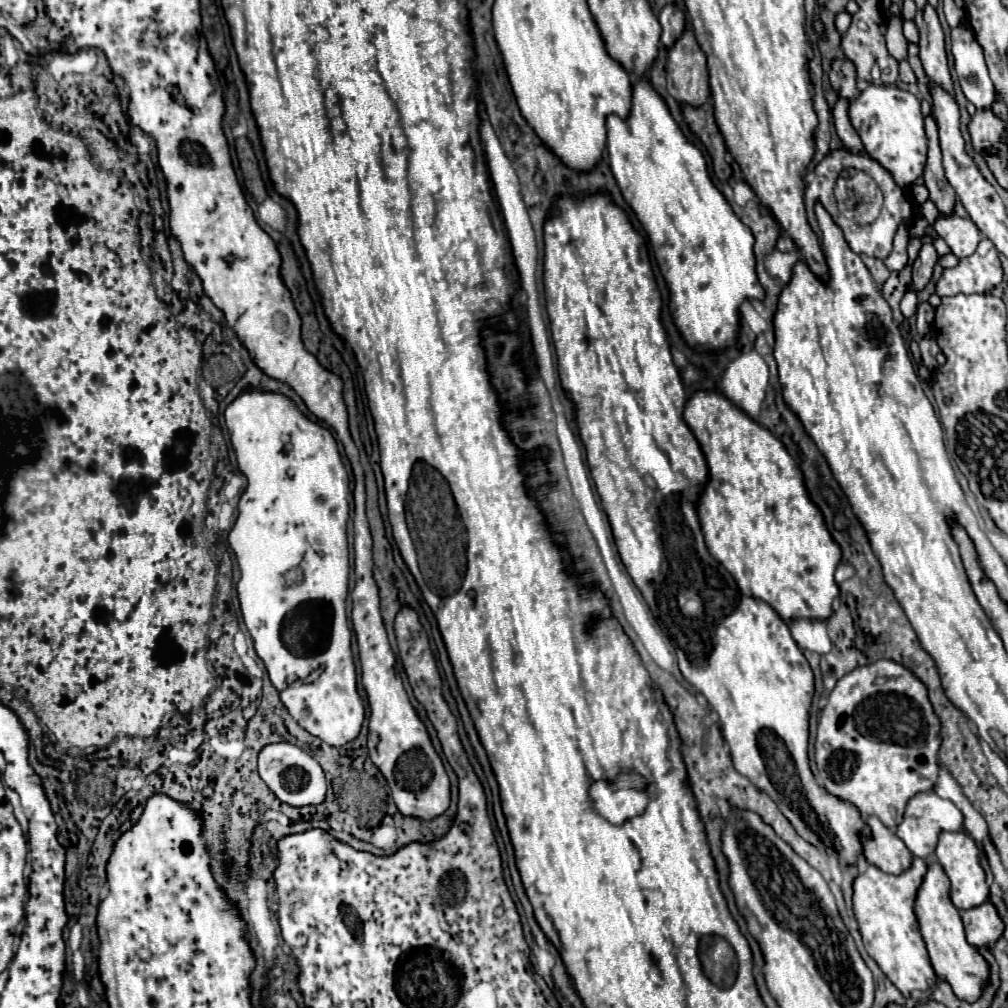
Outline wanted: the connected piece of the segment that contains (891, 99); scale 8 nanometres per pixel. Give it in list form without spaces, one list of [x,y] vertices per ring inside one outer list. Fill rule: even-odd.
[[[868,85],[850,103],[848,117],[852,121],[852,127],[860,135],[868,157],[878,161],[894,177],[896,185],[900,185],[902,189],[910,189],[912,181],[922,175],[928,151],[920,101],[912,93],[898,87]]]

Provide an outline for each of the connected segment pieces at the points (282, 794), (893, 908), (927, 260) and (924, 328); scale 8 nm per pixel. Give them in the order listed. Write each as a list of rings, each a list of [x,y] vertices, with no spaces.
[[[272,743],[266,745],[258,753],[258,773],[270,791],[282,801],[292,807],[306,807],[306,805],[320,805],[326,799],[326,775],[320,763],[310,757],[306,751],[298,749],[292,743]]]
[[[912,859],[912,865],[900,873],[890,875],[874,865],[854,879],[852,907],[868,955],[878,963],[882,973],[908,997],[910,991],[928,991],[936,985],[936,973],[930,965],[926,945],[922,941],[918,921],[914,915],[914,899],[918,885],[926,873],[926,861]]]
[[[924,243],[916,261],[914,261],[914,267],[912,267],[912,285],[914,285],[916,291],[920,291],[928,283],[936,261],[938,261],[938,253],[936,253],[934,245]]]
[[[922,303],[918,309],[918,333],[924,337],[934,323],[934,309],[928,303]]]

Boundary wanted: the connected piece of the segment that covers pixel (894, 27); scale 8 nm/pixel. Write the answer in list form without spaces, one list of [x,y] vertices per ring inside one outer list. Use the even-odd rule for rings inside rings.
[[[890,17],[888,19],[888,33],[886,33],[886,47],[890,51],[890,55],[898,61],[902,61],[908,53],[906,53],[906,39],[902,35],[902,19],[900,17]]]

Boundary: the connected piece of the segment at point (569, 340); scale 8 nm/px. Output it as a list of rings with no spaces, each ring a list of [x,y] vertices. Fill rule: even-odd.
[[[594,193],[594,197],[584,195],[584,197],[562,197],[562,201],[558,201],[558,213],[550,215],[550,221],[546,221],[544,225],[544,243],[546,243],[546,255],[544,255],[544,287],[546,287],[546,309],[548,309],[548,317],[550,317],[550,331],[552,331],[552,339],[554,339],[554,347],[556,347],[556,355],[558,355],[558,369],[560,369],[560,381],[564,391],[570,395],[570,399],[576,403],[578,413],[578,429],[580,429],[580,439],[586,447],[586,459],[588,459],[588,467],[592,473],[592,479],[596,483],[598,495],[602,499],[602,507],[610,519],[612,525],[612,533],[614,533],[614,541],[620,553],[620,559],[626,567],[626,571],[630,573],[632,581],[636,583],[636,587],[640,589],[640,593],[644,595],[646,603],[650,605],[662,633],[670,639],[670,643],[676,649],[678,655],[678,667],[684,675],[684,679],[698,689],[710,703],[710,707],[718,713],[720,717],[720,729],[722,729],[722,737],[726,739],[726,743],[730,745],[730,757],[734,761],[734,767],[738,769],[738,773],[742,773],[744,777],[750,777],[750,781],[754,781],[754,785],[758,785],[758,789],[762,789],[764,793],[768,793],[780,807],[780,811],[788,817],[788,821],[794,825],[794,829],[798,831],[800,837],[804,837],[806,841],[810,841],[816,847],[822,849],[832,849],[840,861],[844,863],[854,863],[860,855],[862,855],[862,847],[860,847],[860,833],[868,833],[858,809],[830,793],[824,793],[812,771],[808,765],[808,709],[810,709],[810,701],[814,695],[814,677],[812,677],[812,669],[806,661],[806,657],[802,655],[802,651],[798,649],[796,641],[790,635],[790,629],[786,625],[786,621],[762,599],[754,599],[748,595],[742,595],[734,577],[720,567],[720,563],[708,553],[702,531],[700,531],[700,521],[696,515],[696,499],[700,495],[702,485],[708,479],[708,467],[706,467],[706,459],[700,451],[700,445],[694,437],[694,433],[690,433],[690,427],[686,425],[686,421],[682,419],[682,409],[686,403],[686,391],[680,379],[680,371],[676,369],[672,355],[670,355],[670,345],[666,341],[666,331],[662,327],[662,297],[660,291],[656,287],[656,279],[650,267],[650,259],[648,259],[648,249],[646,243],[642,239],[642,235],[632,227],[628,215],[606,195],[606,193]]]

